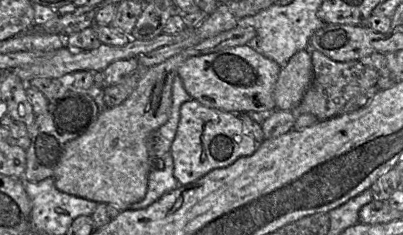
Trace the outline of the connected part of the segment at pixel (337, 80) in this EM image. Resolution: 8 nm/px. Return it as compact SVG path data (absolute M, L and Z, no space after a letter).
M311 50L311 60L313 78L297 108L300 114L310 113L315 115L318 120L338 115L351 98L375 86L379 78L377 70L363 65L359 60L338 62L318 50Z

